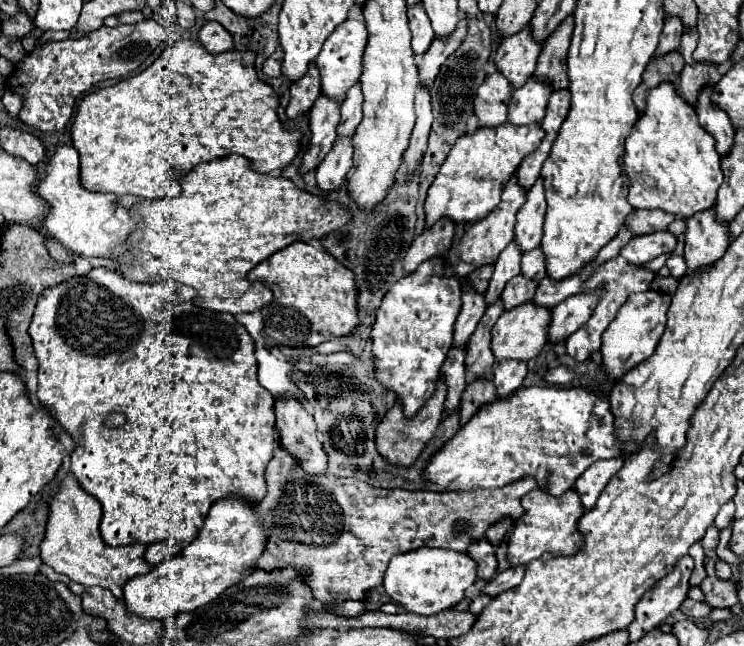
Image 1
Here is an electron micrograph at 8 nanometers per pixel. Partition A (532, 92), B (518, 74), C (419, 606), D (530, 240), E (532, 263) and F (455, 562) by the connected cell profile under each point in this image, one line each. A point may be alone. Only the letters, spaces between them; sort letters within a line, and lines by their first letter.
A
B
C F
D
E

